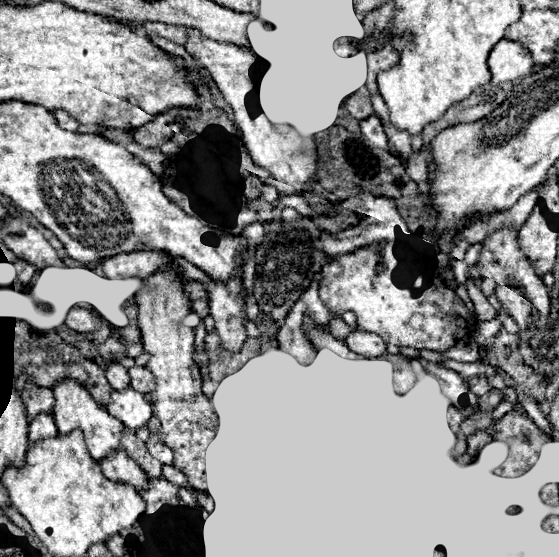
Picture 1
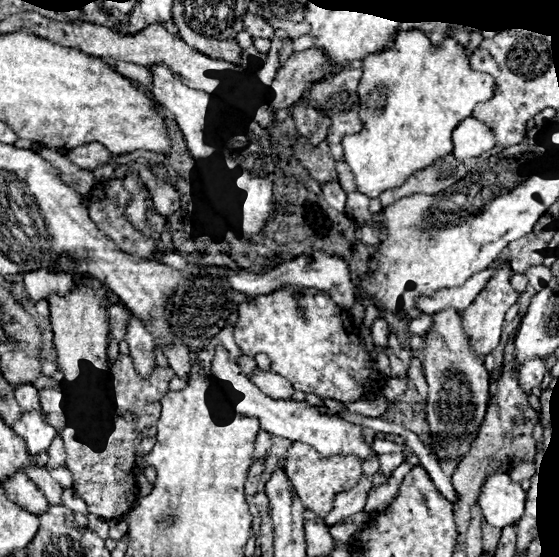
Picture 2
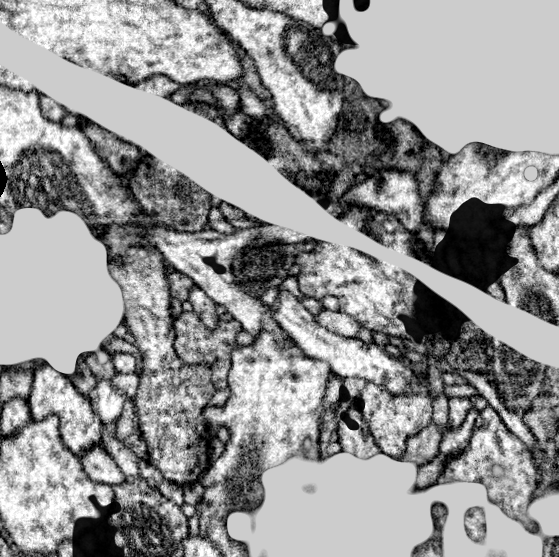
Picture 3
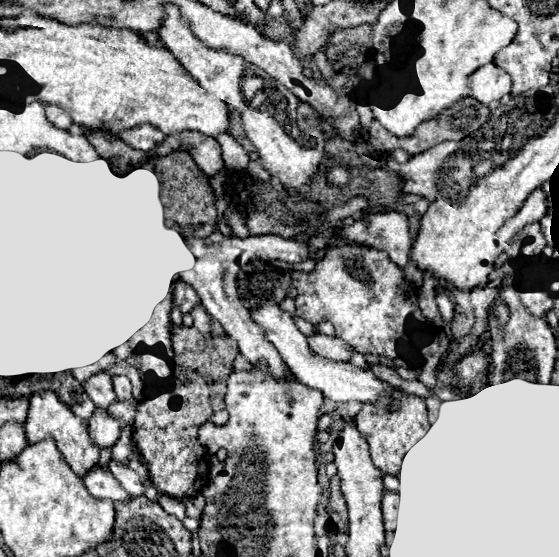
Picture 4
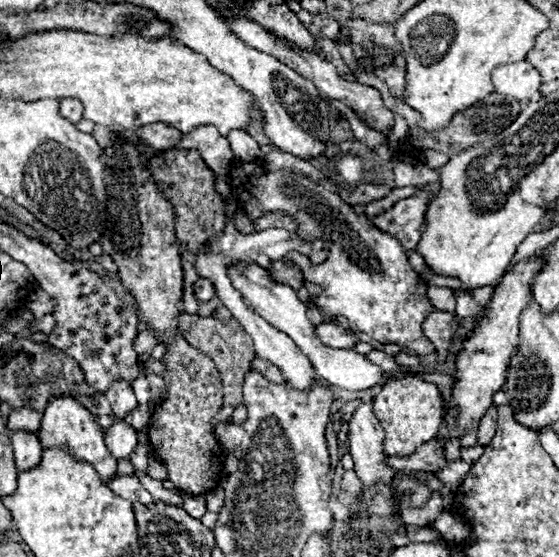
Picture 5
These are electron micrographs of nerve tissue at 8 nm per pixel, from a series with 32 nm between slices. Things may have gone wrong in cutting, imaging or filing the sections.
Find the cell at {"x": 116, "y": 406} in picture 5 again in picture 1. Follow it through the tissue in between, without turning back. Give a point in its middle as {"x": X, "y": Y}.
{"x": 118, "y": 377}

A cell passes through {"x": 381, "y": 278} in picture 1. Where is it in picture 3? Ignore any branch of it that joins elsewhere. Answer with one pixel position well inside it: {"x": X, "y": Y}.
{"x": 378, "y": 279}

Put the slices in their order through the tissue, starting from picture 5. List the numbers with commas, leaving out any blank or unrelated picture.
5, 4, 3, 2, 1

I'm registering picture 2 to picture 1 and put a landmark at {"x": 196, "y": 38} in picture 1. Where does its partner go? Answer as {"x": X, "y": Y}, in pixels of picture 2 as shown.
{"x": 166, "y": 81}

